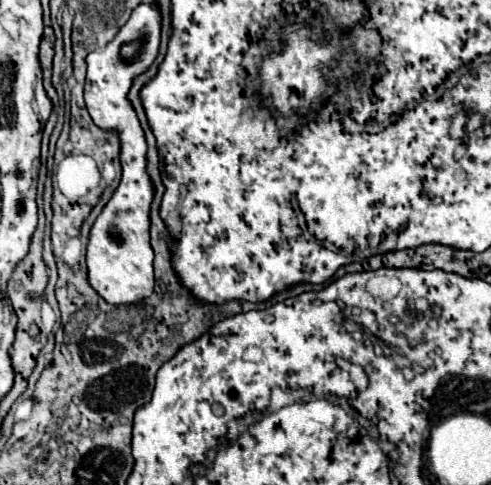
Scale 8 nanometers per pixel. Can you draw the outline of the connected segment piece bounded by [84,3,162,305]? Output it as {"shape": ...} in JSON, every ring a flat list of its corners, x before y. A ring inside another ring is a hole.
{"shape":[[140,3,128,23,118,31,118,35,102,49,94,51,86,57,88,75,84,87,86,109,92,121,102,129,116,129,122,141,120,163,122,163,122,181,114,191,108,205,102,209,98,219,92,225,90,241,88,241,88,279,90,285,112,305,136,303,152,295,154,289,154,251,150,247,150,205,154,199,154,185,146,171,146,137,140,127,138,115,128,99,134,77,148,71,148,67,158,57,160,49,160,27,162,13,156,3],[144,39,144,47,140,49,134,63,122,63,120,45]]}

